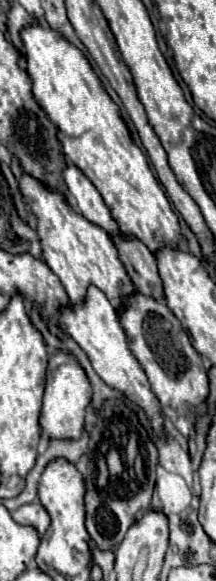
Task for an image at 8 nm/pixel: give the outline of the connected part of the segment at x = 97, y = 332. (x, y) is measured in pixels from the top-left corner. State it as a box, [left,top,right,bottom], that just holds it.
[60,287,168,435]

